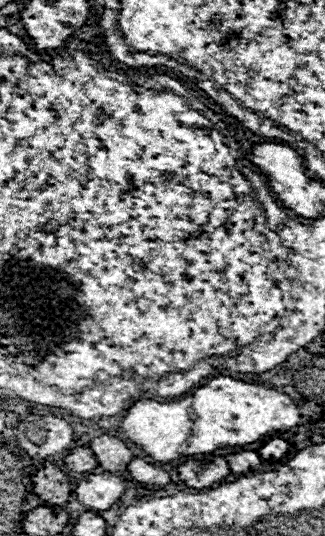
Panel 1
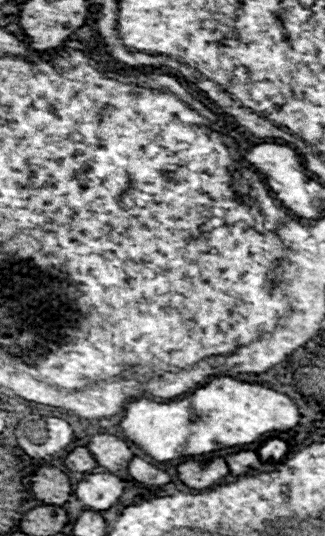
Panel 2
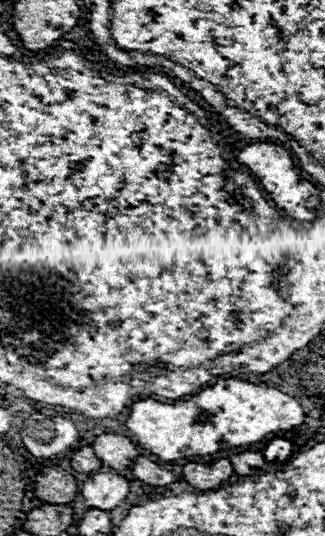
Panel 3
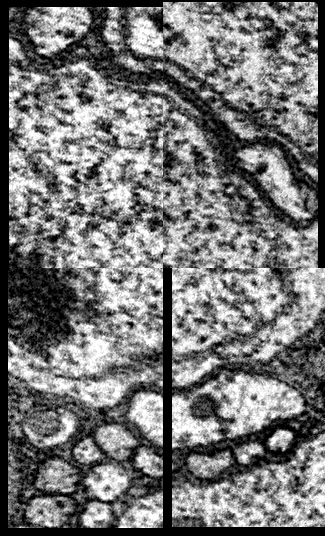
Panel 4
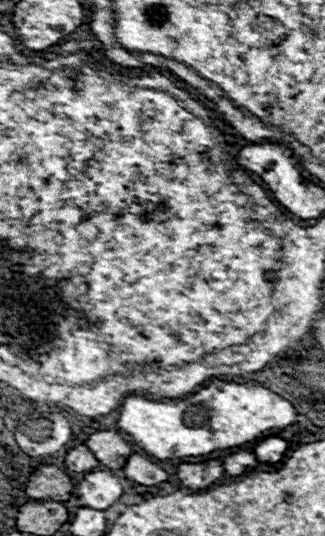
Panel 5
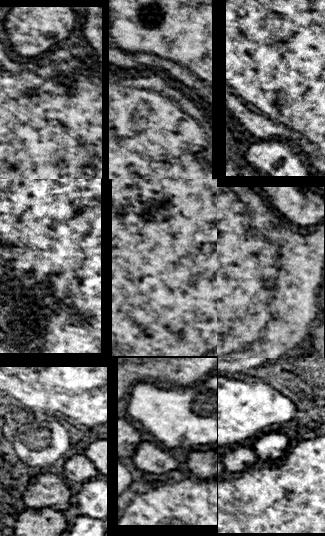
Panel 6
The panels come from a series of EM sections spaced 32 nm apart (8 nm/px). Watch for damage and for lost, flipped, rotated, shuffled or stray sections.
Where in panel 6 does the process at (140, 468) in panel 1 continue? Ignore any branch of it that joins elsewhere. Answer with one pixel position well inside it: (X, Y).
(146, 458)

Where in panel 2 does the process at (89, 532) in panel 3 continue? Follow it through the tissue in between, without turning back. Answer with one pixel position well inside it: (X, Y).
(91, 526)

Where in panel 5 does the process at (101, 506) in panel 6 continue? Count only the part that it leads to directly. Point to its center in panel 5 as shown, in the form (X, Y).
(100, 491)

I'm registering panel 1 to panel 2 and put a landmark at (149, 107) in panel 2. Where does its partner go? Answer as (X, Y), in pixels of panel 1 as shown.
(149, 107)

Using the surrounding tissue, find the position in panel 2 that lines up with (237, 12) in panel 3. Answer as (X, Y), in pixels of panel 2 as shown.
(243, 12)

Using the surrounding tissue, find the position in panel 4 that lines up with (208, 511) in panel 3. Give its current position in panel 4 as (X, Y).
(211, 501)

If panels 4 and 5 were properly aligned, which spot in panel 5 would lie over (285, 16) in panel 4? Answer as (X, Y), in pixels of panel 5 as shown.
(292, 15)

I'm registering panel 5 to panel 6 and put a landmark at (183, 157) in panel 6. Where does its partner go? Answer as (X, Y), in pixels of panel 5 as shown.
(188, 157)

